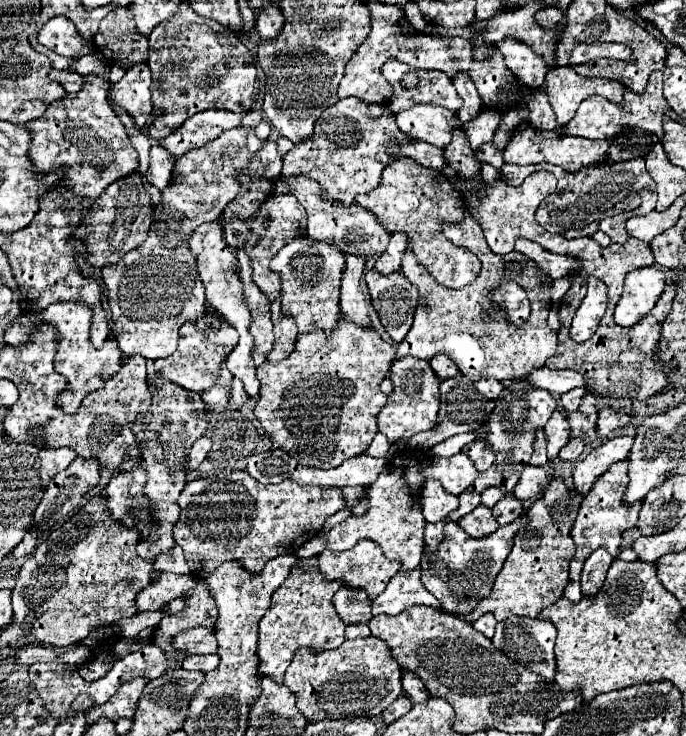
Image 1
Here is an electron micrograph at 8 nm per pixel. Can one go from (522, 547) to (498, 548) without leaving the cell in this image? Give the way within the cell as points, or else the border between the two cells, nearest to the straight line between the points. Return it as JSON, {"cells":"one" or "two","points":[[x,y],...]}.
{"cells":"two","points":[[482,600],[491,593],[495,579],[513,548],[515,535],[519,531],[526,529],[526,526],[529,524],[528,517],[524,516]]}

